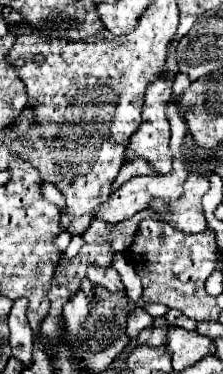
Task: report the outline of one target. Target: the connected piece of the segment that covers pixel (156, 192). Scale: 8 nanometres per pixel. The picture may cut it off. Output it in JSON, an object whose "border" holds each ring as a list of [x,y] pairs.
{"border":[[[176,103],[168,105],[168,117],[170,117],[170,125],[172,125],[172,137],[170,137],[172,163],[174,163],[172,173],[170,175],[162,175],[162,177],[132,177],[118,191],[112,193],[110,201],[106,201],[106,205],[102,205],[102,209],[98,209],[98,217],[96,219],[104,219],[104,221],[110,221],[110,223],[120,223],[120,221],[130,219],[138,211],[148,209],[152,199],[162,199],[162,201],[170,203],[170,201],[176,201],[176,199],[182,197],[182,185],[184,185],[184,181],[188,179],[188,173],[190,173],[186,169],[186,165],[184,165],[184,149],[180,149],[182,141],[184,141],[184,135],[186,135],[186,123],[178,113]]]}

